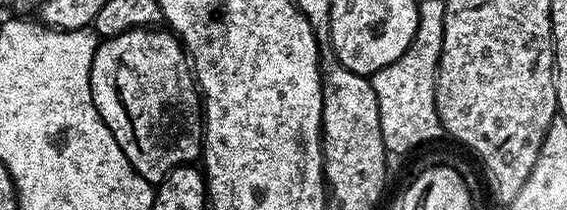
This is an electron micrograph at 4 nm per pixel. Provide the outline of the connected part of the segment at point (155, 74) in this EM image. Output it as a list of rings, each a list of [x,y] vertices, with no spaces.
[[[155,27],[132,28],[117,36],[101,39],[96,46],[90,90],[92,101],[110,134],[122,146],[122,154],[154,186],[182,164],[192,164],[202,156],[202,105],[184,45],[171,31],[155,32]]]

